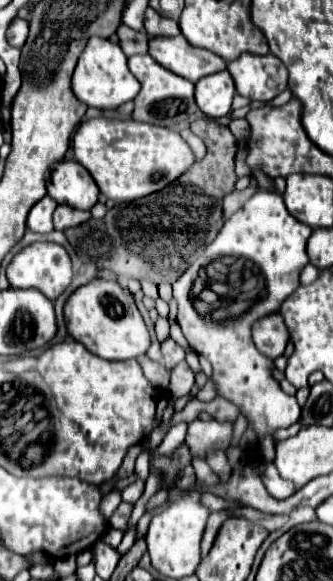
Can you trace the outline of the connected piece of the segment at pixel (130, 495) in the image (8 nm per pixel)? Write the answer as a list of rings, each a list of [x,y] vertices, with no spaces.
[[[134,482],[132,486],[122,490],[122,500],[128,504],[136,504],[136,500],[142,496],[142,492],[144,492],[144,482]]]

